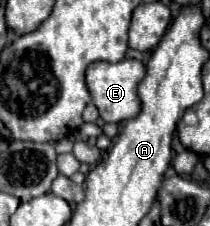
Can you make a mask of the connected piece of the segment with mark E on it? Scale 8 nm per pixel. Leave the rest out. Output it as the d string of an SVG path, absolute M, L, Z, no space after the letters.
M122 59L118 63L106 63L106 61L96 61L88 65L86 69L86 85L92 95L94 105L100 111L100 117L108 123L120 123L124 119L132 119L140 111L138 103L138 85L146 75L146 67L138 59Z

